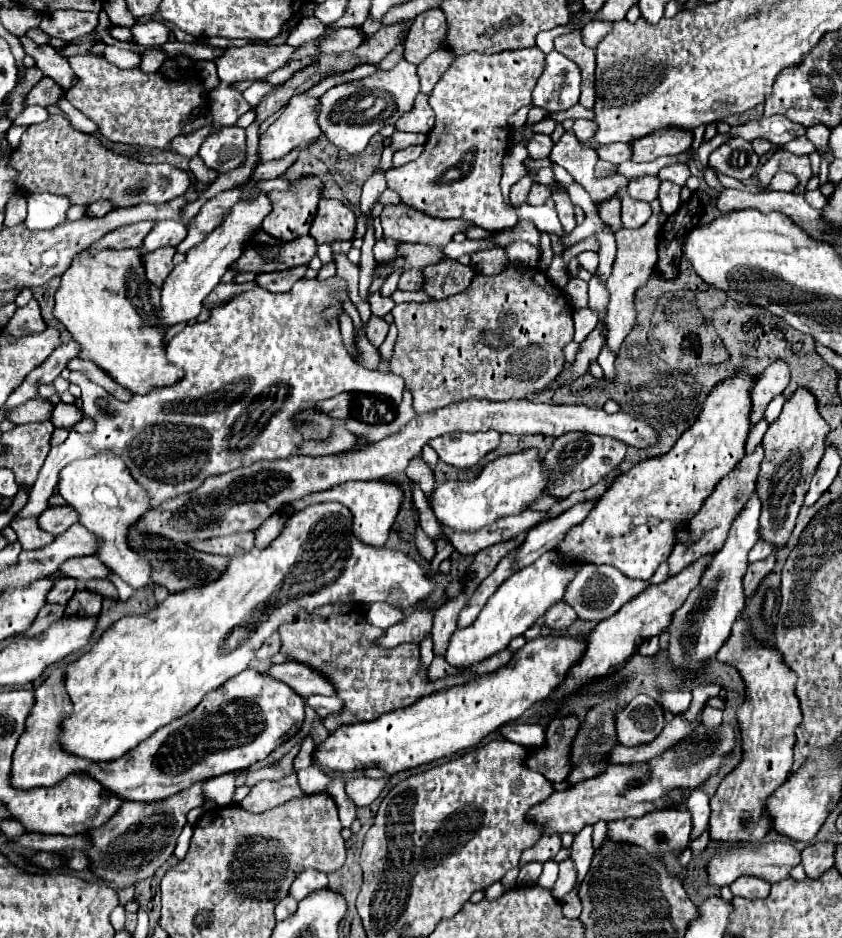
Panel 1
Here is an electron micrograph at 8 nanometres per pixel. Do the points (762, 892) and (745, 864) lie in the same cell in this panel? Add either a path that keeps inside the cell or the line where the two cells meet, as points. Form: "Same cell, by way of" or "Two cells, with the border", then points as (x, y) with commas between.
Two cells, with the border (728, 888), (734, 880), (742, 876), (757, 876), (758, 878), (768, 880), (771, 884)

